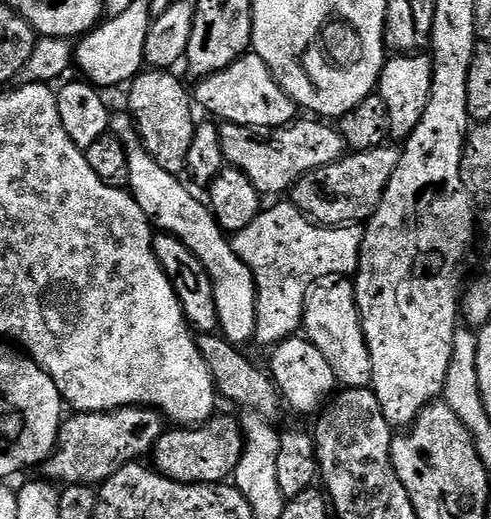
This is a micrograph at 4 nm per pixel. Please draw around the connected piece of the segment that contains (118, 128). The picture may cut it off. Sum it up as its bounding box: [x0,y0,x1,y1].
[112,116,258,347]

